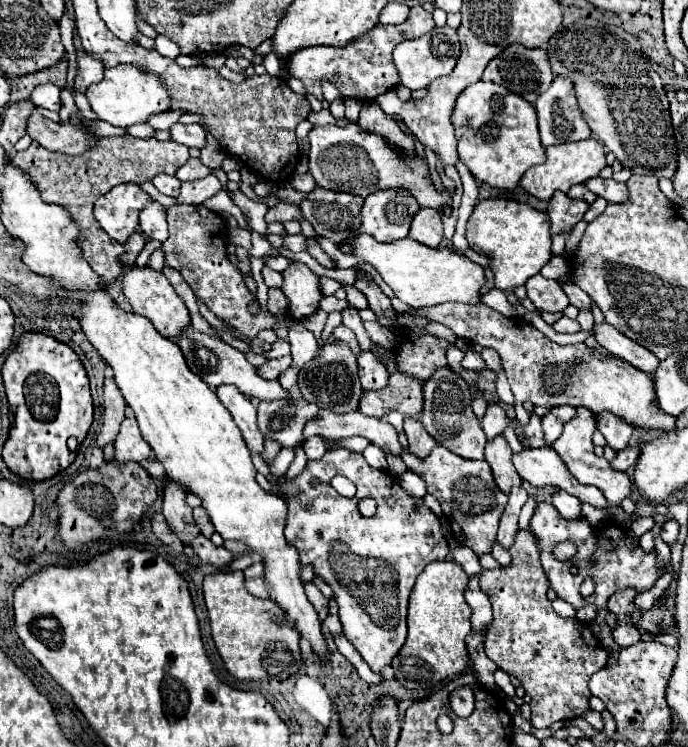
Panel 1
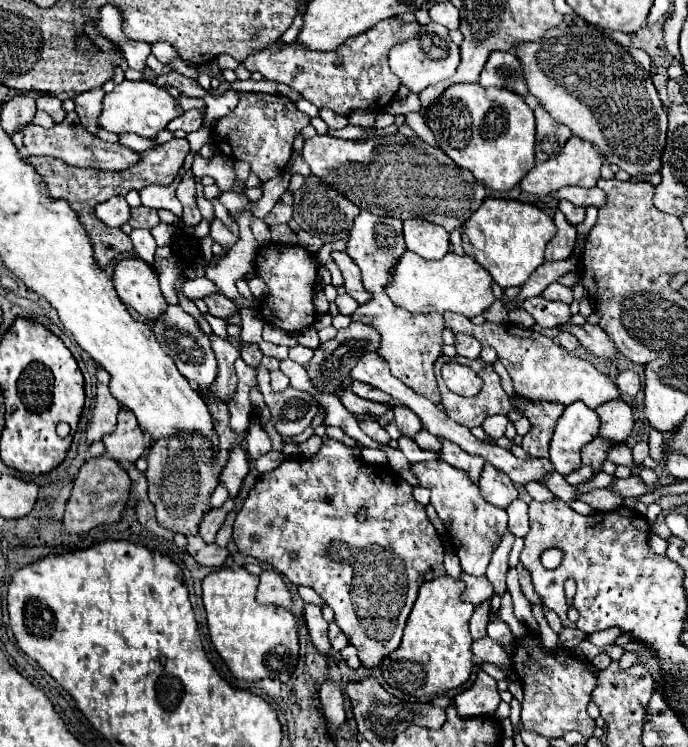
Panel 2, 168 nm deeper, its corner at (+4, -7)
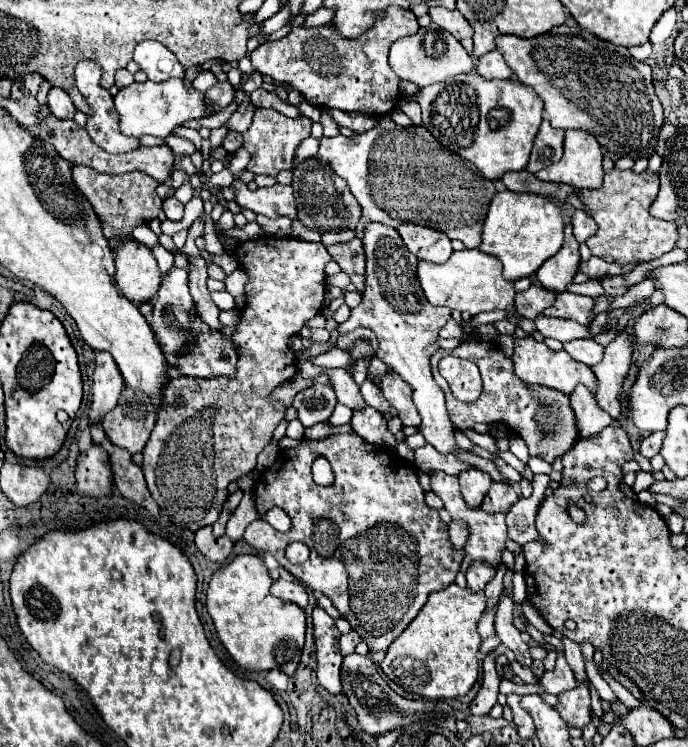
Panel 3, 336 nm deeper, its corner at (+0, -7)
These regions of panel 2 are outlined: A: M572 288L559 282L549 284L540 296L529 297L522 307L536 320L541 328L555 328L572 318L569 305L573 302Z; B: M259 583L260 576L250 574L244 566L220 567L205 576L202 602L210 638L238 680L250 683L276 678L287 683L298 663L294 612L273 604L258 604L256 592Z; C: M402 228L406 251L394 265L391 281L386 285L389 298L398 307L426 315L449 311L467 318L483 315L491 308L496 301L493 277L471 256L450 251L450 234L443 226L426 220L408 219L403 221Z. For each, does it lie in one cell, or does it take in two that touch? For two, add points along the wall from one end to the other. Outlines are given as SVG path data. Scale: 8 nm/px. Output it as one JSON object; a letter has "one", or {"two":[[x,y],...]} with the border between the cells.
{"A":{"two":[[540,296],[555,300],[569,304]]},"B":"one","C":{"two":[[406,250],[417,253],[426,259],[434,260],[439,259],[449,251]]}}

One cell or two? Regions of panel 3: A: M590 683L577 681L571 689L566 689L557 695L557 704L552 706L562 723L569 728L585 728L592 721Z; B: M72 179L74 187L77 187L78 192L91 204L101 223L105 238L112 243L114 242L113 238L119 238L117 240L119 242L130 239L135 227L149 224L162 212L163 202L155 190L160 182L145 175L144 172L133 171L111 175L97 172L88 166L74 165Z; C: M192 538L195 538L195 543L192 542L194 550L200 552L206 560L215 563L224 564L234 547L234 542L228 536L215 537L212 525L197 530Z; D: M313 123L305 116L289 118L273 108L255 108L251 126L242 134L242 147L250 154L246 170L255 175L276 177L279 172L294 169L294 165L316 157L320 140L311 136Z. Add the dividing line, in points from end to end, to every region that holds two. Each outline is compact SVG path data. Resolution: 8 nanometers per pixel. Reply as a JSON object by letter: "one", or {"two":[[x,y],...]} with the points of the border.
{"A":"one","B":"one","C":"one","D":{"two":[[310,135],[305,137],[296,147],[293,154],[294,164]]}}

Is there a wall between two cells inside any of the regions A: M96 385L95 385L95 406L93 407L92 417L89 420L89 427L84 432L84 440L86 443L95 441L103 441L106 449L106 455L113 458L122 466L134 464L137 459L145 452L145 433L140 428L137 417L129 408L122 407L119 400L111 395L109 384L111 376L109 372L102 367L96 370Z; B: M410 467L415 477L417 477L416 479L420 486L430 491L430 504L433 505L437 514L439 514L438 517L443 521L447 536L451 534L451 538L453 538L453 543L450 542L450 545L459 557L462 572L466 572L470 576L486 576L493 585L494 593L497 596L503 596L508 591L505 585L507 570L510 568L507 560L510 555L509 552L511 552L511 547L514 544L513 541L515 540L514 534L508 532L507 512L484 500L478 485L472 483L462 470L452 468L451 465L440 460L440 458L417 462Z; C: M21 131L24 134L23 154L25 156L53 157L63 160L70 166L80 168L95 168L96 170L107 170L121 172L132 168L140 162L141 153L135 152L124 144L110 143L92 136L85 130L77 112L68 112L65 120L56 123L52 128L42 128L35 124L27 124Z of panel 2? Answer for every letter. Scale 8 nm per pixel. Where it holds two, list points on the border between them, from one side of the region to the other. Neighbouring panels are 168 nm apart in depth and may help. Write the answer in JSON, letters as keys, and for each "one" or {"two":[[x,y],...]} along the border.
{"A":{"two":[[122,407],[116,415],[114,429],[106,434],[102,440]]},"B":{"two":[[507,530],[493,550],[486,566],[485,574]]},"C":"one"}

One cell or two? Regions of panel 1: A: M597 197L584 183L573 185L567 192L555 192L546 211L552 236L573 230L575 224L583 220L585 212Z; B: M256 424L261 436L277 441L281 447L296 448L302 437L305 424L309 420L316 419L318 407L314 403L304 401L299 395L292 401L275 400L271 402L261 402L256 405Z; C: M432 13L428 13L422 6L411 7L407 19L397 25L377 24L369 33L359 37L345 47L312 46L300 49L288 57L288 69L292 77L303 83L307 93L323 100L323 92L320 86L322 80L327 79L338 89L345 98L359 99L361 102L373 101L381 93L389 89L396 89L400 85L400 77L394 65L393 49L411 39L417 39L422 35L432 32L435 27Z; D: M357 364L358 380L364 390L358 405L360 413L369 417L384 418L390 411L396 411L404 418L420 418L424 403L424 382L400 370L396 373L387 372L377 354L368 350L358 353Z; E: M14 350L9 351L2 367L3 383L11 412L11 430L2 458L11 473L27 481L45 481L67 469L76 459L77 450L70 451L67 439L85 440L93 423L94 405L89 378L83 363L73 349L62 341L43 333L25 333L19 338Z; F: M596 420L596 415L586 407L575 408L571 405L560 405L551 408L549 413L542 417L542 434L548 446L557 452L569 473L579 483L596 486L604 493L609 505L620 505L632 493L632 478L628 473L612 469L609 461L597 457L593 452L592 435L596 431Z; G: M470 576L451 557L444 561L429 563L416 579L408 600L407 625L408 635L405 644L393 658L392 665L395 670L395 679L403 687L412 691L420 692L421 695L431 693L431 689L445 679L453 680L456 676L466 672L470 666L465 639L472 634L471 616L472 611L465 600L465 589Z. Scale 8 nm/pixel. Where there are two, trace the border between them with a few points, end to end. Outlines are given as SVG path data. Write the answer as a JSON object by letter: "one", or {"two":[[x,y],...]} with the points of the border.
{"A":{"two":[[565,192],[573,198],[587,200],[590,203]]},"B":"one","C":"one","D":{"two":[[390,373],[386,385],[382,388],[364,390]]},"E":"one","F":{"two":[[576,408],[574,417],[564,425],[561,429],[561,434],[549,445]]},"G":"one"}

